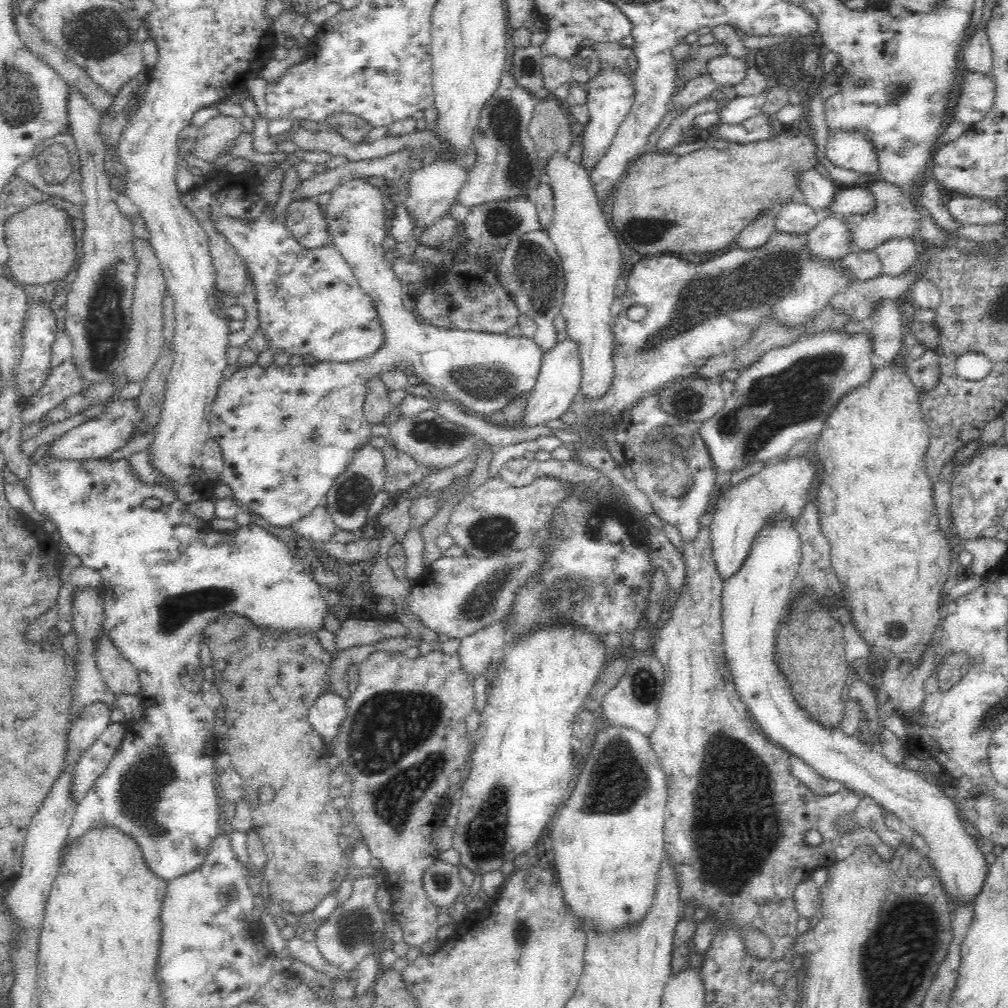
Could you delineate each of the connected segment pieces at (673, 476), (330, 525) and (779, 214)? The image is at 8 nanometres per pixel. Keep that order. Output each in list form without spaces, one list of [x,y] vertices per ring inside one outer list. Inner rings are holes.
[[[647,394],[640,398],[627,410],[624,418],[630,424],[630,428],[627,433],[628,439],[622,444],[622,451],[625,465],[629,466],[633,473],[635,485],[650,499],[653,513],[663,522],[668,522],[679,530],[682,540],[692,540],[701,527],[699,518],[711,508],[712,489],[716,488],[716,476],[719,474],[702,439],[700,424],[670,416],[659,407],[655,394]]]
[[[324,503],[311,510],[306,516],[298,519],[292,526],[298,536],[313,542],[327,541],[333,538],[337,526],[334,524]]]
[[[803,201],[784,204],[775,213],[775,230],[783,234],[805,235],[819,223],[814,209]]]

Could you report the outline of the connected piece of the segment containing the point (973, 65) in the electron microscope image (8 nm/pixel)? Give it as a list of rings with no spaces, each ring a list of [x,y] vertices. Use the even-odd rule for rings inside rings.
[[[979,23],[974,32],[966,38],[963,58],[970,71],[982,71],[990,75],[992,53],[986,26]]]

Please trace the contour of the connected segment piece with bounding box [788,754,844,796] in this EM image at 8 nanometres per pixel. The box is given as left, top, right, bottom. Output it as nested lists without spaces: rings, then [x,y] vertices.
[[[794,754],[788,755],[790,771],[802,782],[807,788],[810,788],[820,796],[830,796],[837,794],[844,787],[838,780],[830,780],[818,774],[812,769],[810,764]]]

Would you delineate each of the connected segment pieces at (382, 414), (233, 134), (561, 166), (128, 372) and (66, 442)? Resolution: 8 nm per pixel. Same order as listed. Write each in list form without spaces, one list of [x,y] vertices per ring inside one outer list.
[[[381,376],[370,377],[364,383],[366,396],[363,400],[363,415],[365,420],[371,424],[380,424],[384,419],[395,411],[393,404],[389,401],[388,387],[382,381]]]
[[[218,114],[198,128],[193,154],[204,162],[215,162],[225,152],[228,144],[243,132],[239,119],[233,116]]]
[[[554,154],[554,158],[548,162],[548,181],[554,189],[554,216],[551,225],[546,229],[550,239],[554,243],[556,252],[562,257],[562,268],[566,275],[566,291],[564,296],[564,307],[561,315],[567,320],[567,337],[580,343],[582,356],[582,378],[580,392],[587,400],[602,400],[610,384],[615,377],[615,352],[613,349],[614,339],[612,338],[612,324],[614,318],[611,316],[611,306],[614,302],[614,290],[616,280],[620,272],[620,244],[621,240],[610,226],[607,209],[600,205],[596,187],[590,179],[590,171],[586,168],[576,166],[566,157],[566,154]]]
[[[140,236],[133,238],[138,261],[138,274],[135,282],[134,302],[132,310],[132,327],[126,343],[122,368],[124,376],[130,381],[142,382],[152,371],[160,354],[163,337],[163,305],[166,296],[166,279],[160,266],[150,239],[144,240]]]
[[[119,397],[115,402],[108,404],[98,416],[74,426],[72,430],[68,430],[62,437],[50,443],[48,451],[54,457],[68,459],[108,457],[112,452],[124,448],[128,442],[134,441],[134,438],[139,434],[142,420],[144,420],[144,413],[140,409],[138,397]]]

